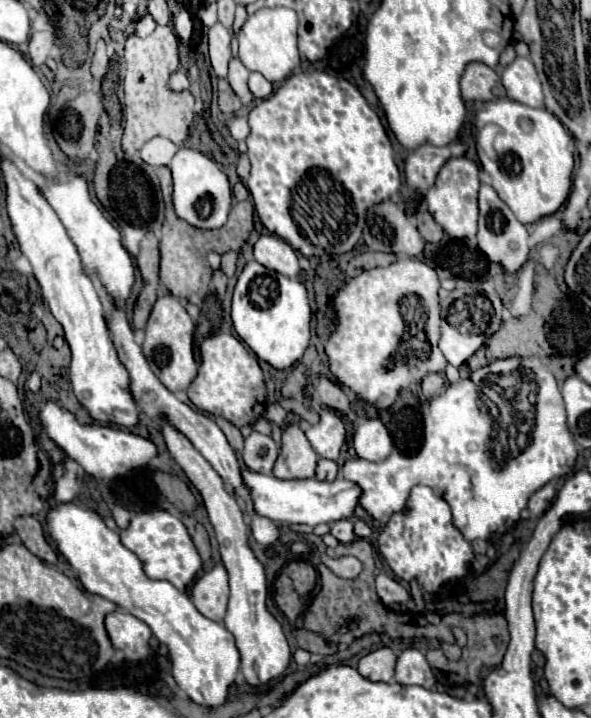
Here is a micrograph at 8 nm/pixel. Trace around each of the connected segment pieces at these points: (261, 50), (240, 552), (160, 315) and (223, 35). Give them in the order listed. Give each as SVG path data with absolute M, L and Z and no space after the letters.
M274 7L256 11L246 19L246 23L238 33L238 59L248 71L262 73L270 83L286 79L300 65L300 53L296 47L296 29L298 19L294 9Z
M166 421L162 423L162 433L172 457L182 467L186 477L194 483L194 487L200 491L204 505L208 509L210 523L216 531L222 563L230 579L230 601L228 601L228 613L224 625L236 639L236 647L240 651L240 671L250 687L266 685L270 679L280 677L286 671L292 655L280 623L266 609L266 593L268 593L266 575L262 563L248 547L248 531L242 517L242 509L234 499L234 495L226 489L222 477L218 477L218 473L210 467L210 463L198 453L198 449L194 449L194 445L190 445L190 441L186 441L186 437L182 437L182 433L178 433Z
M158 297L152 307L148 325L146 325L142 351L144 351L144 357L148 359L148 365L154 371L154 375L172 393L186 391L188 385L196 377L198 363L194 361L194 353L192 353L192 337L194 337L194 321L186 313L184 305L180 301L176 301L174 297Z
M214 25L208 31L208 49L210 49L210 63L216 73L216 77L228 75L228 63L230 63L230 31L222 29L222 25Z

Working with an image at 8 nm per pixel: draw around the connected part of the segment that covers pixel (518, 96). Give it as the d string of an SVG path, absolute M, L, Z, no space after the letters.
M516 57L502 73L502 85L506 89L506 97L528 107L544 107L542 85L538 81L538 73L534 63L528 57Z

